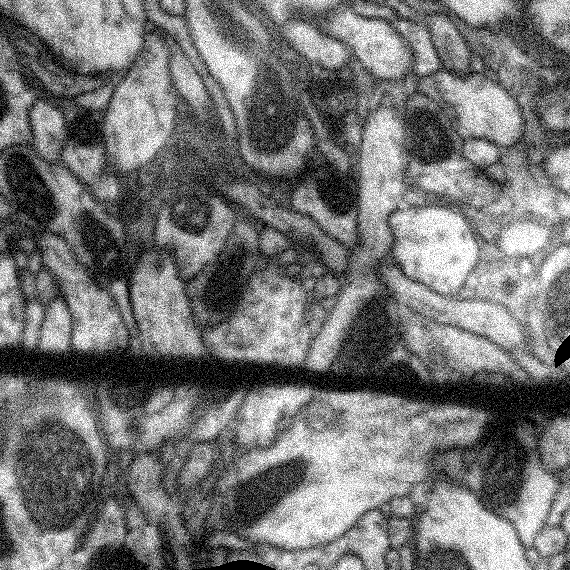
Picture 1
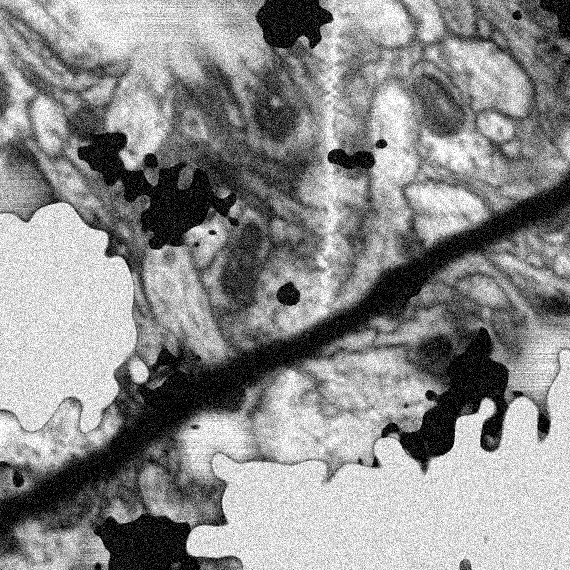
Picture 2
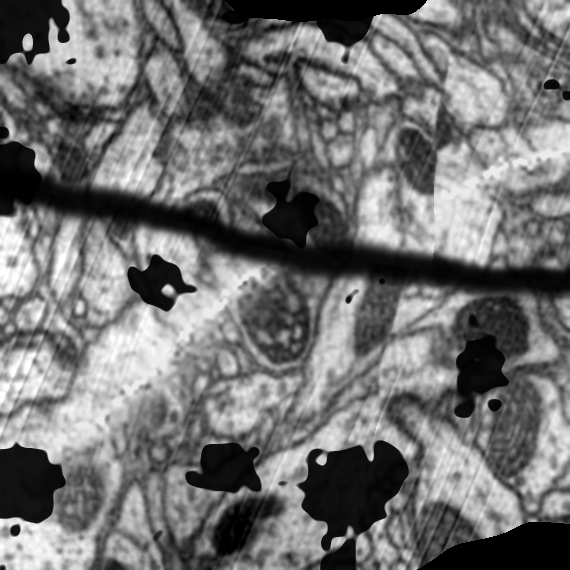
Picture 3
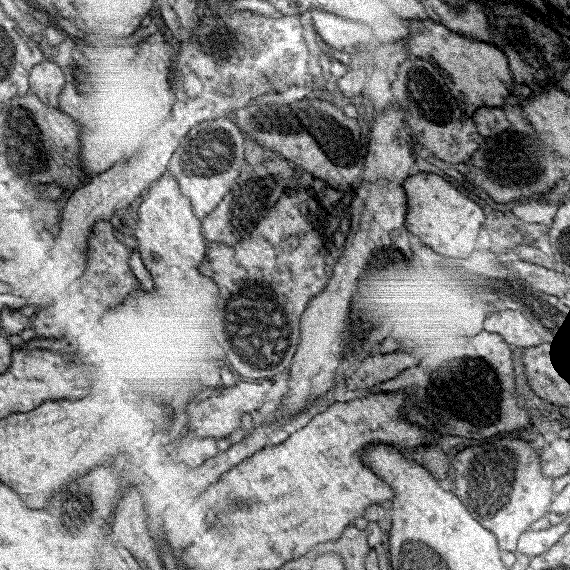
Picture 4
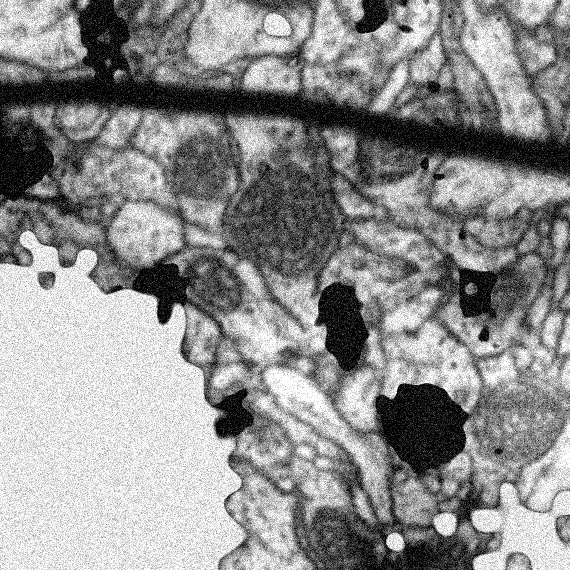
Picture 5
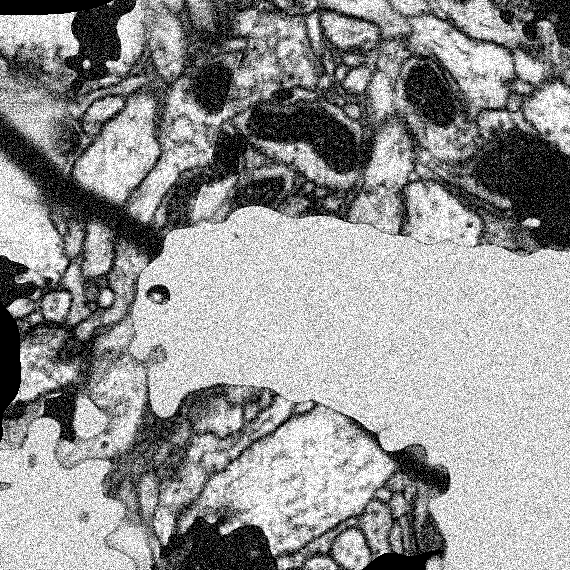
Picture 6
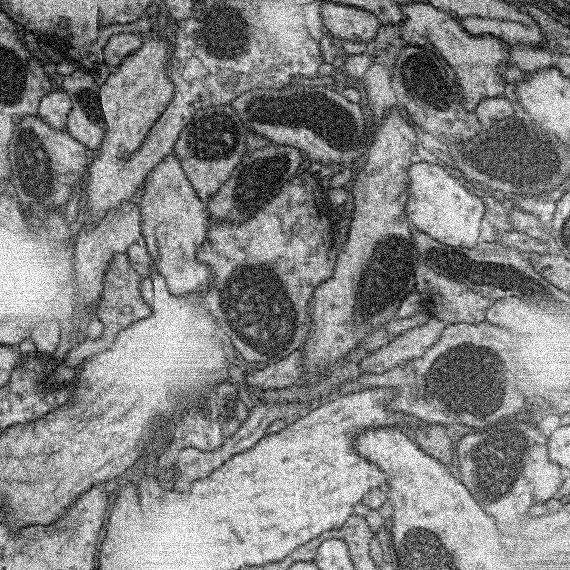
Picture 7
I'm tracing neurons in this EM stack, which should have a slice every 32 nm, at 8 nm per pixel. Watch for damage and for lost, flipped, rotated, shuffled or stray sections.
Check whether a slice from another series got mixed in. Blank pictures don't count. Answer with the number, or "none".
5

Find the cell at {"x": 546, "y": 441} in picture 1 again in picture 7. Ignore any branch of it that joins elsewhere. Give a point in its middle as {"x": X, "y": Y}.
{"x": 568, "y": 447}

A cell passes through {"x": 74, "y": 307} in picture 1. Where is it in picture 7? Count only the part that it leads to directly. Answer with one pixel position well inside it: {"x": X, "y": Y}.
{"x": 121, "y": 304}

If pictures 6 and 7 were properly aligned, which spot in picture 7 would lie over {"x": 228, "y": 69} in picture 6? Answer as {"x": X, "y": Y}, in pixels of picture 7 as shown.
{"x": 237, "y": 17}

